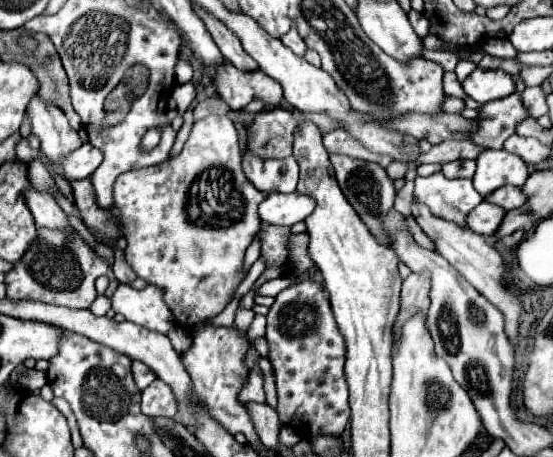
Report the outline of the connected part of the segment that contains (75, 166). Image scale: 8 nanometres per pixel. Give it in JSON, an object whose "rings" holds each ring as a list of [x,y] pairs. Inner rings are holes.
{"rings":[[[84,143],[80,149],[64,155],[60,161],[48,159],[42,151],[36,151],[34,155],[36,155],[36,159],[40,159],[46,165],[46,169],[50,173],[64,177],[66,181],[86,179],[102,163],[102,153],[98,149],[94,149],[90,143]]]}

